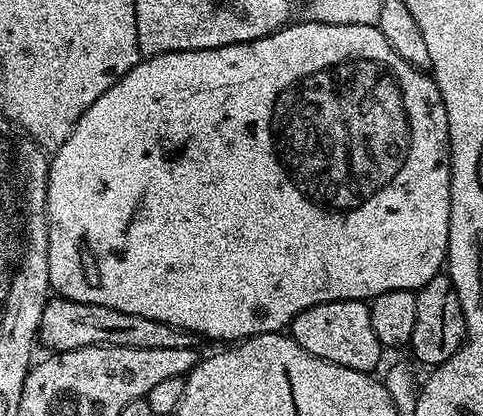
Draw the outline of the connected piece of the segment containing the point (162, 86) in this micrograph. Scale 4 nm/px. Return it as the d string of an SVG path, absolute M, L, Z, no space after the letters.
M304 19L301 25L289 23L277 33L269 37L254 39L246 43L234 43L230 47L217 49L199 49L198 51L174 51L154 55L138 67L134 67L106 95L94 99L94 103L74 123L74 131L62 147L51 154L48 163L48 284L53 294L78 304L94 304L110 307L129 315L142 315L147 319L158 320L159 323L172 325L176 329L196 333L200 339L209 337L220 343L239 343L246 337L257 337L263 333L278 333L287 330L302 311L314 307L318 303L331 301L362 301L371 302L373 297L386 291L402 291L411 289L418 291L430 279L441 276L448 255L448 236L450 235L450 149L449 141L450 118L446 115L446 107L442 103L440 89L435 80L425 70L416 69L406 59L402 59L390 47L390 43L382 35L376 25L322 25L319 21Z

